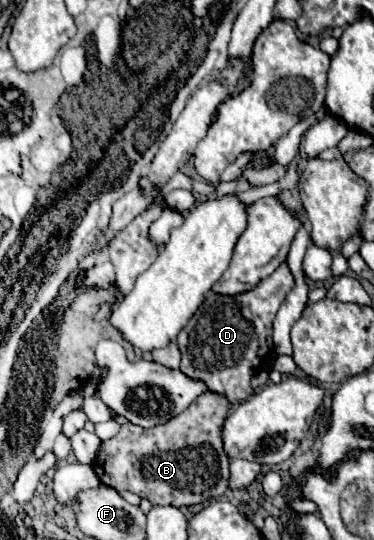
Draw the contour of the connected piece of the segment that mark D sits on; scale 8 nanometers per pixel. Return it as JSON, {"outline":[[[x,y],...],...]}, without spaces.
{"outline":[[[285,262],[251,292],[233,298],[215,296],[209,292],[197,314],[191,316],[187,326],[177,336],[181,350],[181,372],[193,380],[205,382],[209,392],[225,396],[231,406],[243,402],[251,394],[249,380],[255,368],[273,350],[271,324],[291,288],[293,276]]]}

